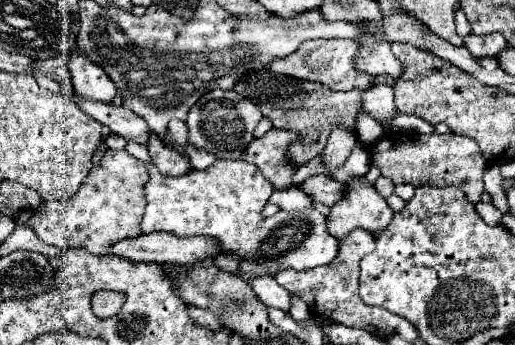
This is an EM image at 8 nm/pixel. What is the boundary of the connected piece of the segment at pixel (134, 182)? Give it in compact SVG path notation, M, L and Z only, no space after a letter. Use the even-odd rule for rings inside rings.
M106 150L100 158L100 162L88 172L86 180L82 182L80 190L66 202L42 202L34 212L32 218L28 220L28 226L38 234L48 244L54 244L62 250L68 248L88 248L92 254L104 256L112 250L112 244L132 238L132 236L142 236L142 214L146 208L146 196L144 196L144 184L148 182L148 164L136 160L130 156L126 150Z

